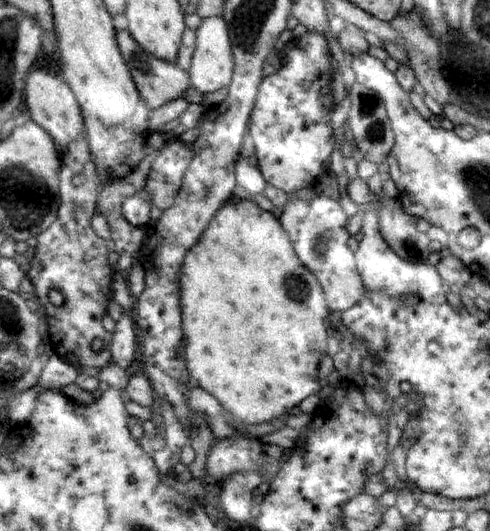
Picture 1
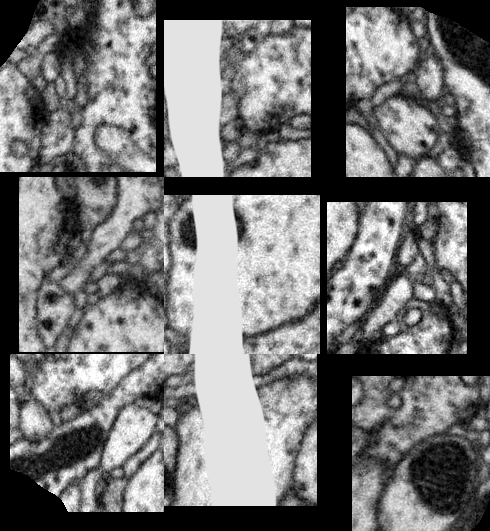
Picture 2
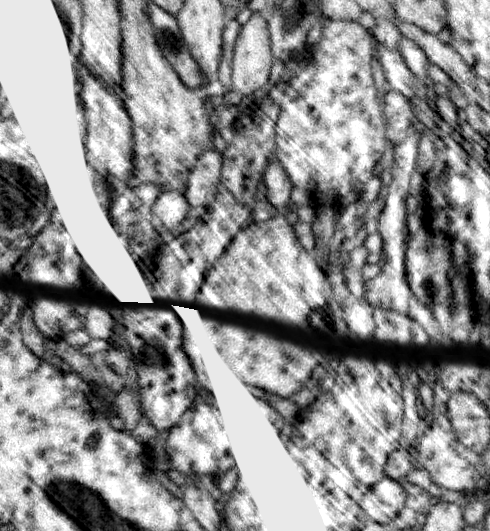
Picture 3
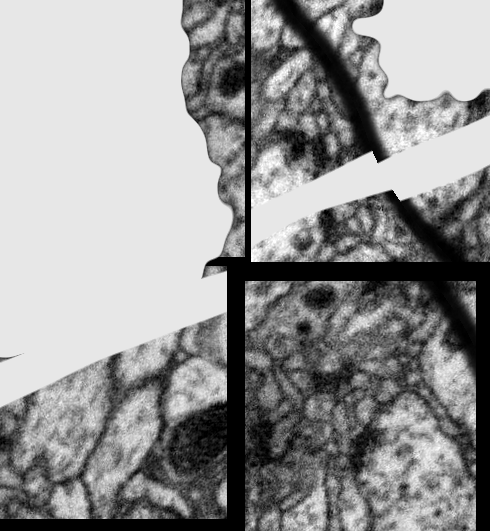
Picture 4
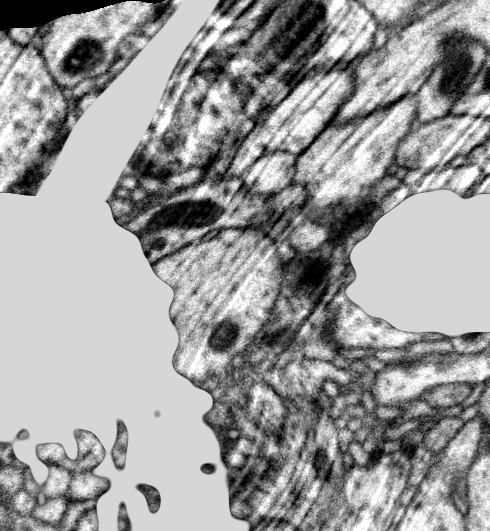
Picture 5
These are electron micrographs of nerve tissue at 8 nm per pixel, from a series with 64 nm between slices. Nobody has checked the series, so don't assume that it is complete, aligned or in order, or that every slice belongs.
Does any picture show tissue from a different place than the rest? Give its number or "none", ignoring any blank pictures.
none

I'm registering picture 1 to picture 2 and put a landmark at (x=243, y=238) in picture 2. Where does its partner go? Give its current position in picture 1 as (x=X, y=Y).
(x=284, y=289)

